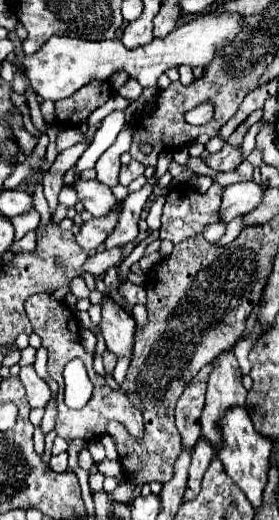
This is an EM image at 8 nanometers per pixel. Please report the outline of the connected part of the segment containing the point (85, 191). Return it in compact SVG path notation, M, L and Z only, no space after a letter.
M80 180L74 184L78 198L84 202L84 208L94 216L102 218L118 208L118 200L114 198L112 190L98 180Z

